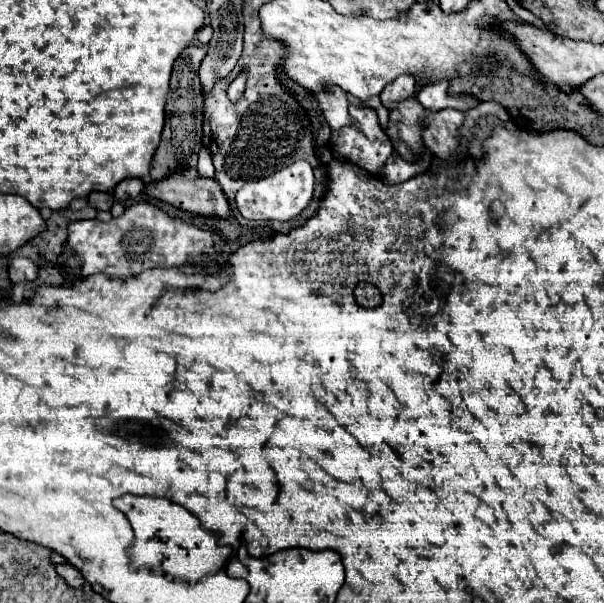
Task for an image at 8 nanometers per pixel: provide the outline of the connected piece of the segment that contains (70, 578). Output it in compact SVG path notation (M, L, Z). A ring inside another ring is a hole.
M70 563L56 565L56 571L58 571L58 575L60 575L70 587L80 587L80 585L84 585L84 577L82 577L82 573L80 573L76 567L72 567Z

